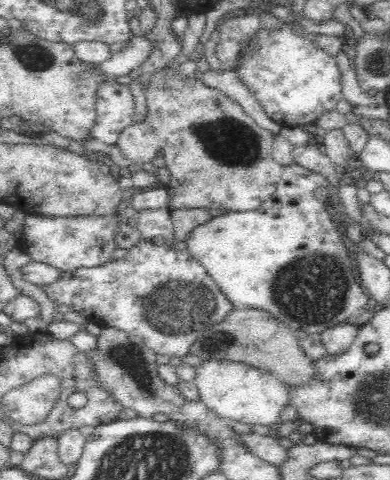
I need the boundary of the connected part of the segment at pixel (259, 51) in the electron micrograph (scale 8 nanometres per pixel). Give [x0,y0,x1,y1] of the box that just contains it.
[238,28,343,126]

